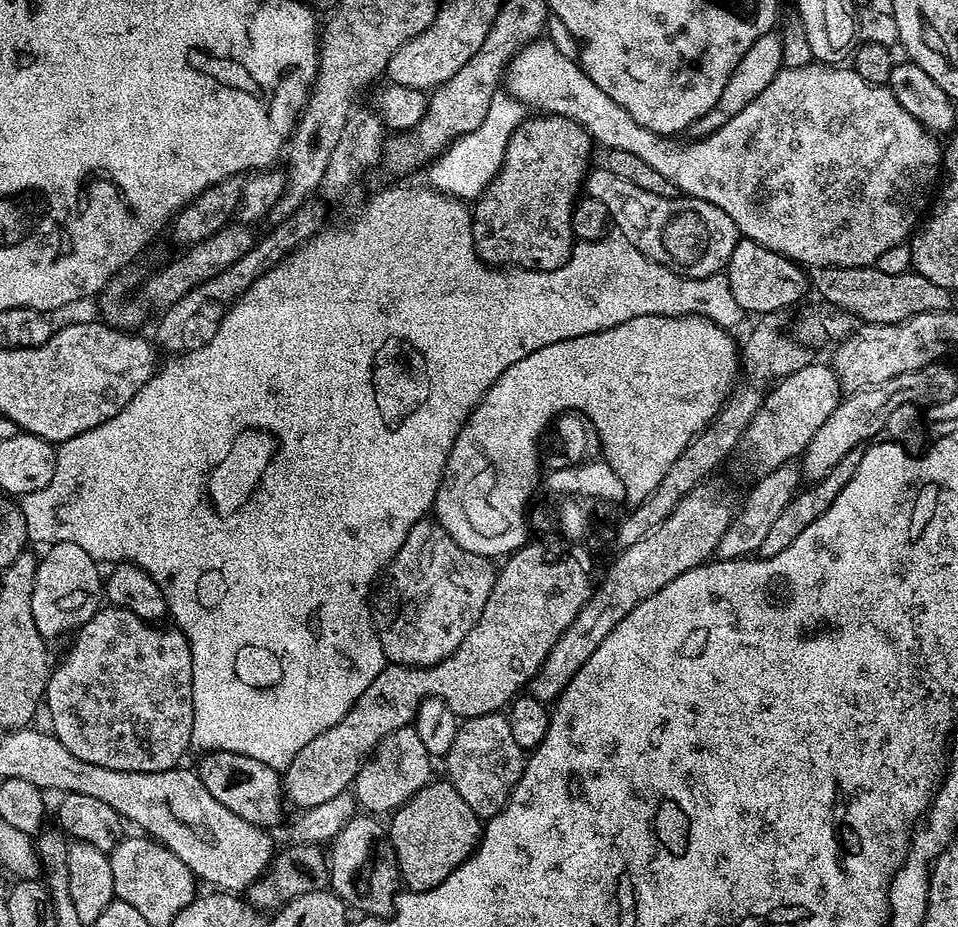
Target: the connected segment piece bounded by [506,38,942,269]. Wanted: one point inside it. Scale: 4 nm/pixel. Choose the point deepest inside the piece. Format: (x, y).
(829, 170)

